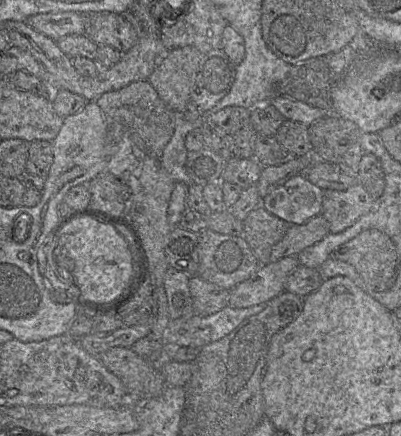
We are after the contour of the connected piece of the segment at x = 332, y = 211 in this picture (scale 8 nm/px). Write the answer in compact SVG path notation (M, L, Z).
M361 183L346 190L324 190L321 215L329 223L329 233L337 234L366 215L374 200Z

